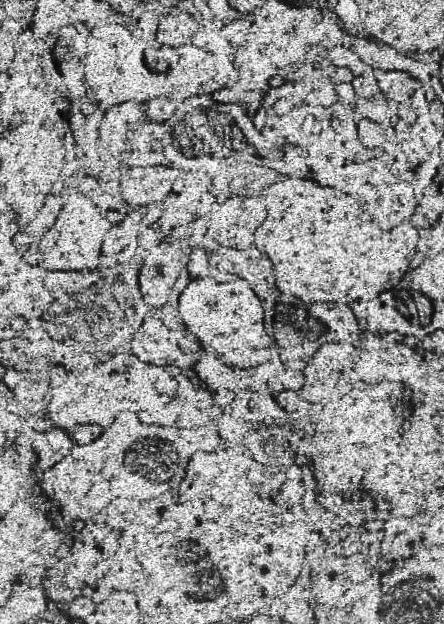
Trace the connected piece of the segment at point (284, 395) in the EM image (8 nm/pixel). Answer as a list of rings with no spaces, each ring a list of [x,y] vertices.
[[[280,390],[280,392],[274,396],[274,400],[276,400],[276,404],[278,404],[280,408],[284,408],[286,412],[296,412],[296,408],[298,408],[298,398],[296,398],[296,392],[292,392],[292,390]]]

